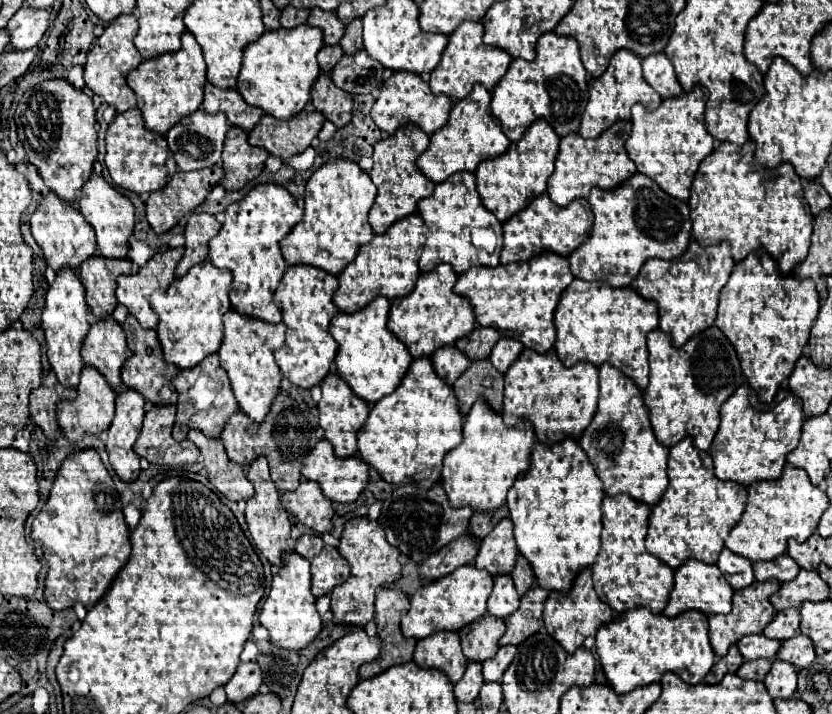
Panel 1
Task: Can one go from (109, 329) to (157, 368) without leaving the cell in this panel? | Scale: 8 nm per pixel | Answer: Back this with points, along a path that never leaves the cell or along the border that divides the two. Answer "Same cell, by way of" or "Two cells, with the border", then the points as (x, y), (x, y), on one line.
Two cells, with the border (122, 326), (127, 345), (132, 351), (132, 356), (125, 361), (121, 369), (121, 379), (124, 384)

